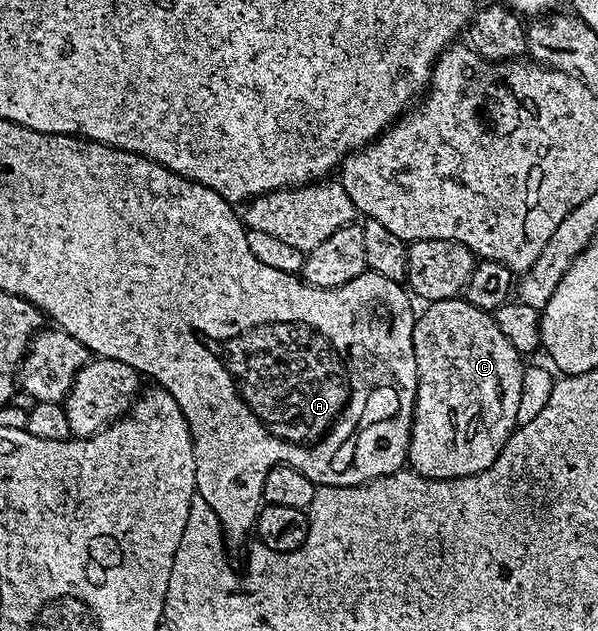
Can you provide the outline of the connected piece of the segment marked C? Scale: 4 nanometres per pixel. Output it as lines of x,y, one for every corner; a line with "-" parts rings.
465,301
431,303
425,309
427,311
423,315
421,312
415,318
412,333
412,345
416,353
416,369
418,370
418,401
414,406
414,428
410,434
408,463
417,475
423,475
425,479
463,479
469,475
479,475
481,471
493,465
496,457
500,457
504,445
510,439
510,434
518,427
516,409
520,409
520,385
524,359
516,349
512,349
512,341
508,341
508,337
500,333
500,325
496,325
491,312
476,309
476,305

